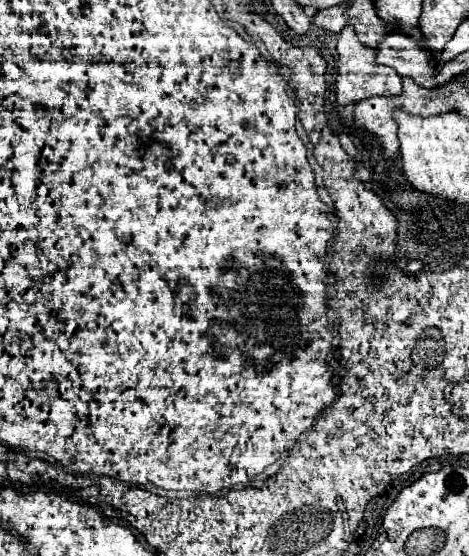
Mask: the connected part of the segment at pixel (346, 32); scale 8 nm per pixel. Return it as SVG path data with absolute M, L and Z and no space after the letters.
M344 27L340 37L338 37L338 61L336 61L336 101L338 105L348 105L354 101L362 101L366 97L374 97L374 95L400 95L402 93L402 79L398 77L398 73L394 73L392 67L384 67L384 65L374 65L374 57L376 51L370 47L364 47L354 29L352 27Z

